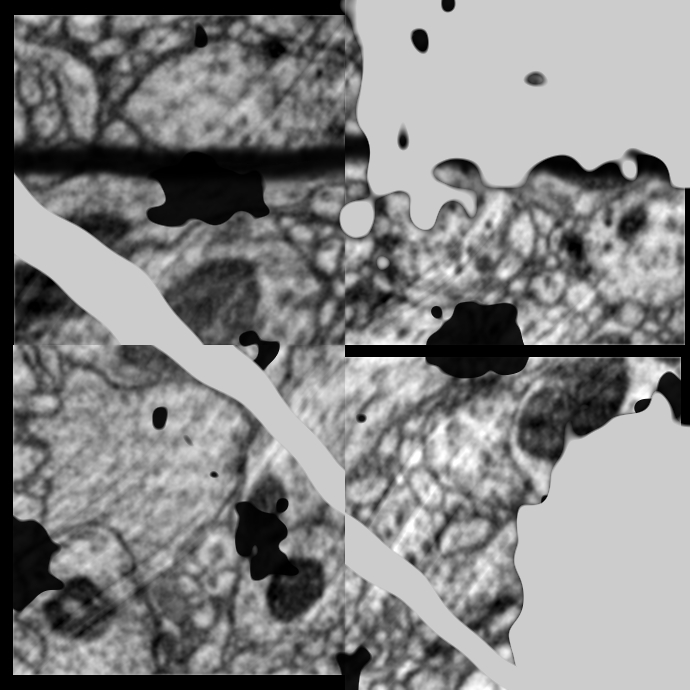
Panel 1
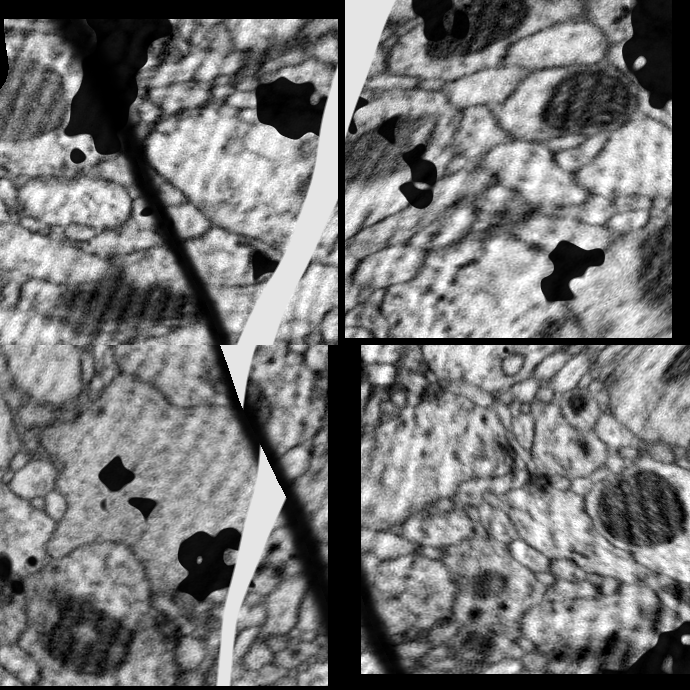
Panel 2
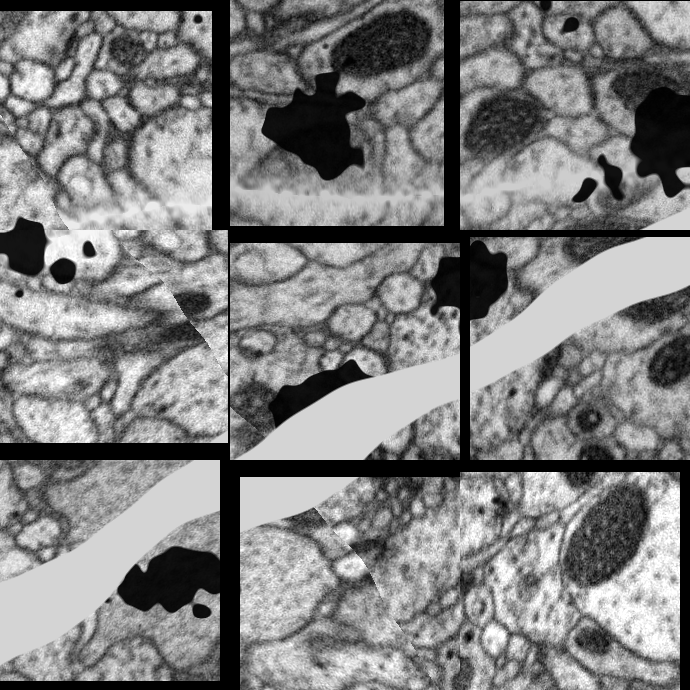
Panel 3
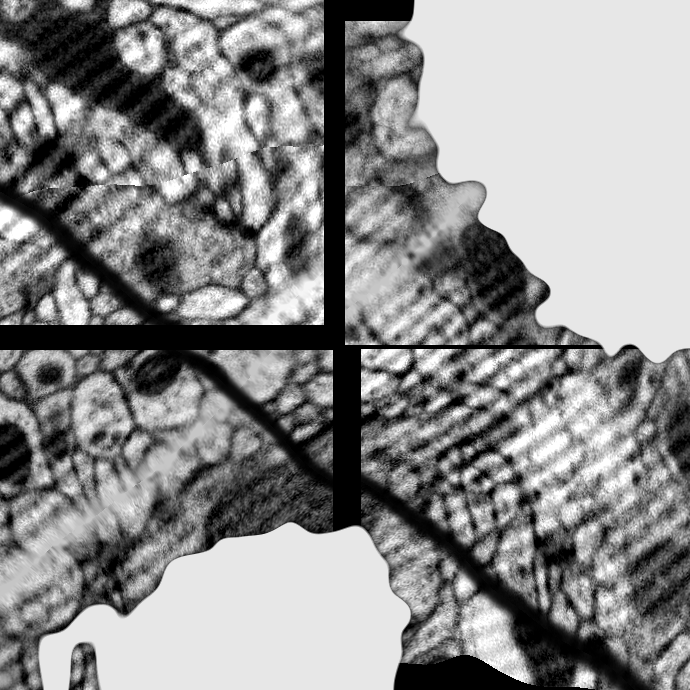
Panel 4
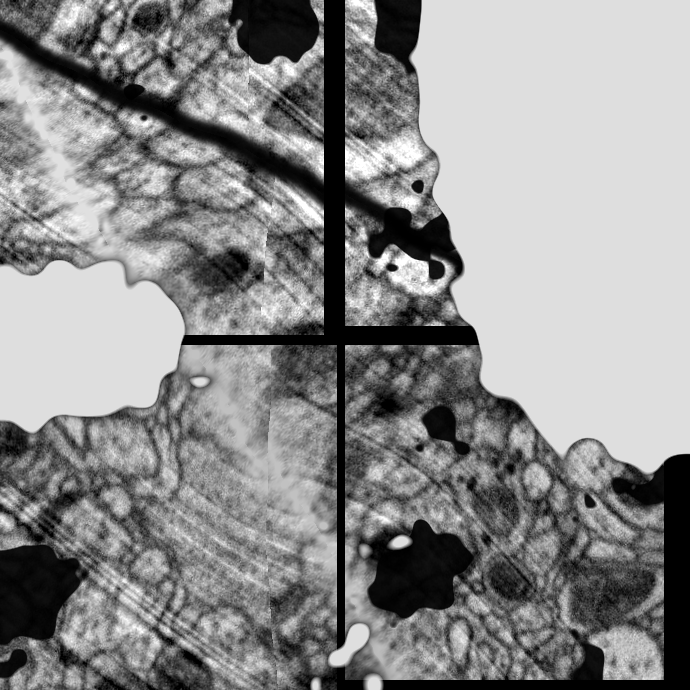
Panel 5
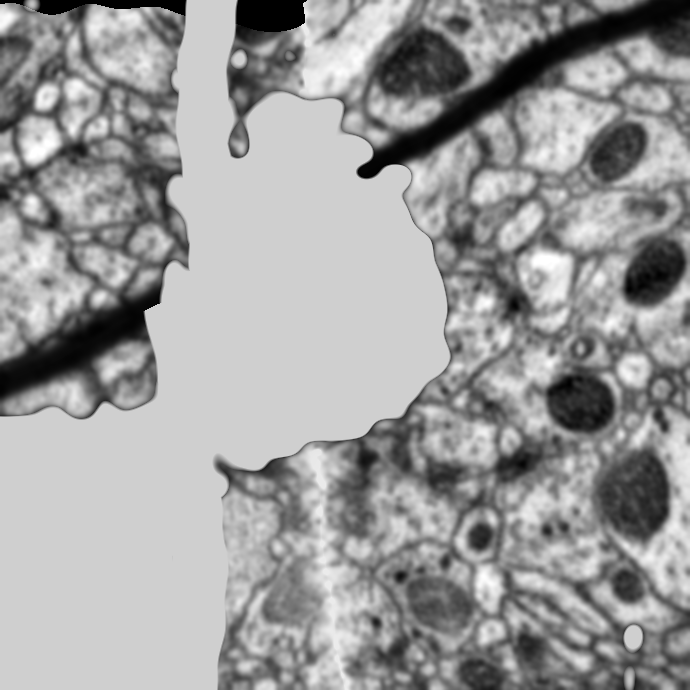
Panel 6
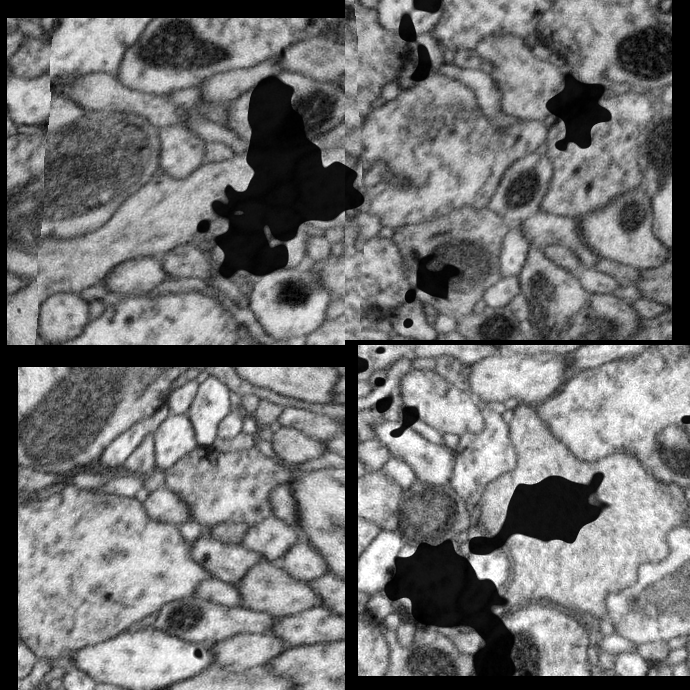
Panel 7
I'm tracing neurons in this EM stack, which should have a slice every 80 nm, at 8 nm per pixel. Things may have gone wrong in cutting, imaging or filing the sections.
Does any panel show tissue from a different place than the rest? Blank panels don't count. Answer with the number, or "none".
4

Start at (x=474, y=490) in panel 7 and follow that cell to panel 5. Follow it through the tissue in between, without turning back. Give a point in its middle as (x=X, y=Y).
(x=167, y=481)

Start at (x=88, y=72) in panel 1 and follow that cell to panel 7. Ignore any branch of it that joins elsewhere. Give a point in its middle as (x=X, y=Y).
(x=228, y=562)

